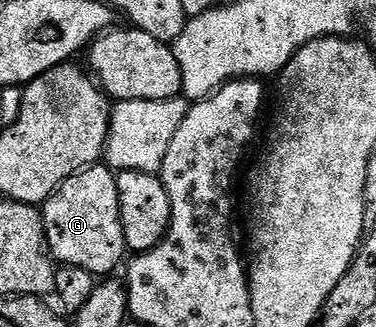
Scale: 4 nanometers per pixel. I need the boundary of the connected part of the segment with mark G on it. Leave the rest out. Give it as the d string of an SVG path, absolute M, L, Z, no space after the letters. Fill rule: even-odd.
M107 165L88 166L69 176L43 203L42 213L48 251L57 263L86 268L86 272L97 276L108 276L120 261L125 261L118 184L116 174Z

